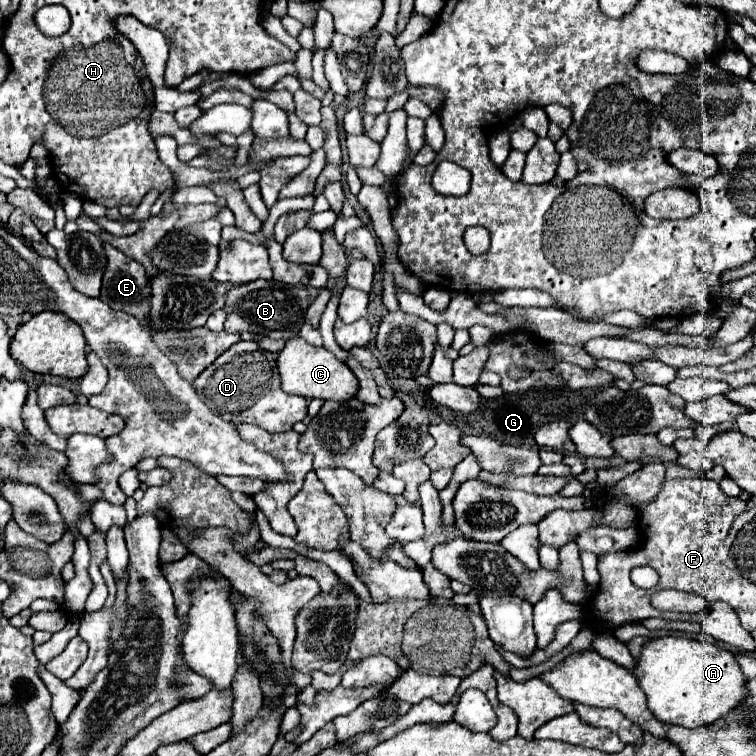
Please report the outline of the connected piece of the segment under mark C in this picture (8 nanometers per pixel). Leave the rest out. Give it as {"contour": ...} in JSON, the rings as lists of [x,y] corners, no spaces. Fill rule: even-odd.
{"contour":[[[292,338],[286,342],[276,364],[278,364],[280,380],[282,380],[282,390],[286,394],[300,394],[304,398],[344,402],[354,398],[360,388],[356,376],[344,362],[340,362],[326,348],[316,348],[312,344],[306,344],[306,340],[300,340],[300,338]]]}

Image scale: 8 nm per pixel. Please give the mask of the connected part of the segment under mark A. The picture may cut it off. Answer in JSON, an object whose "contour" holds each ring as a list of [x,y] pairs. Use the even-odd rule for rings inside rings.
{"contour":[[[662,636],[650,640],[642,646],[632,672],[648,698],[650,712],[664,724],[680,724],[686,728],[710,724],[736,708],[746,696],[746,676],[734,654],[716,644],[692,638]]]}

